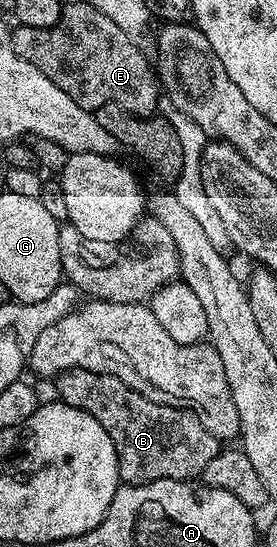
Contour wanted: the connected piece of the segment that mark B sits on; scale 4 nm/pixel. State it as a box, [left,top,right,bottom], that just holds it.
[55,368,222,484]

